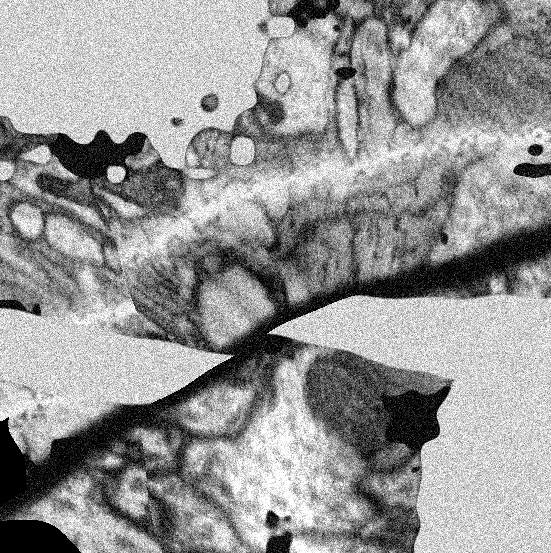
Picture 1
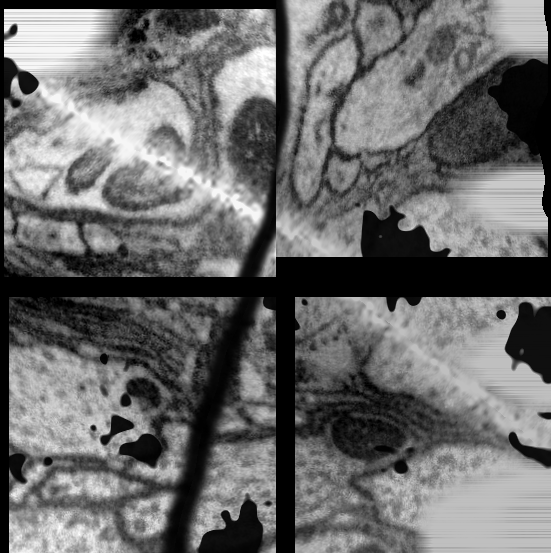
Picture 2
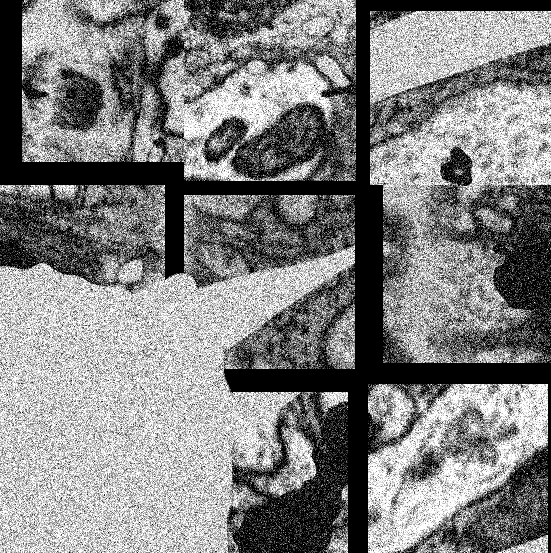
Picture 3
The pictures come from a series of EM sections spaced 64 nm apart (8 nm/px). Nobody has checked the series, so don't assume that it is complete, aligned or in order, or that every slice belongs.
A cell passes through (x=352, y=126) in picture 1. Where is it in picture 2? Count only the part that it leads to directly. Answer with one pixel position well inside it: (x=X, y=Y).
(x=330, y=79)

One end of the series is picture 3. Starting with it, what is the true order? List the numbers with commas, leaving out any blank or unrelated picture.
3, 2, 1

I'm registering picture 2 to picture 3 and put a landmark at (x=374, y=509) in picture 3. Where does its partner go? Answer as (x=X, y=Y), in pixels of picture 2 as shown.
(x=372, y=109)

